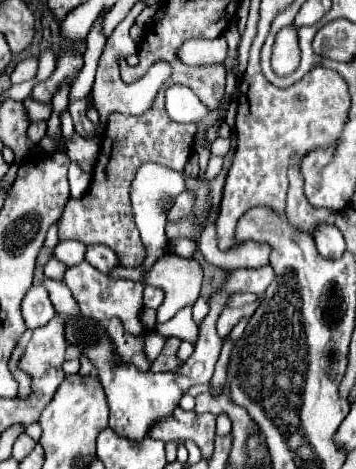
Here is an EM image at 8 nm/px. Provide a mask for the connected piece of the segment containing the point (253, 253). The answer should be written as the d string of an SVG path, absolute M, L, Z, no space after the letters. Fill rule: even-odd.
M218 211L212 212L206 228L203 230L198 246L204 258L216 267L225 270L240 268L260 268L268 264L270 246L264 242L240 242L228 251L220 251L217 246L215 222Z

